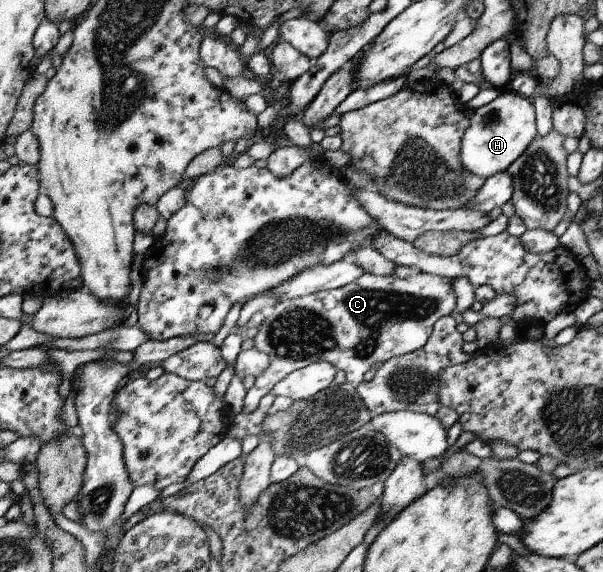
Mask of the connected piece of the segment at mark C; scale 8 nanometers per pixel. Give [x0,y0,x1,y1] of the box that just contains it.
[242,266,456,412]

